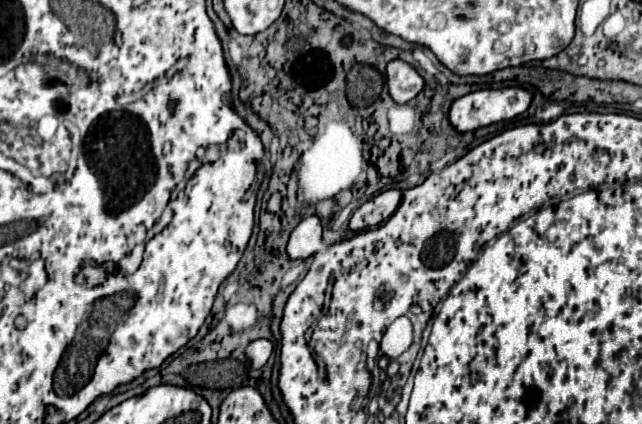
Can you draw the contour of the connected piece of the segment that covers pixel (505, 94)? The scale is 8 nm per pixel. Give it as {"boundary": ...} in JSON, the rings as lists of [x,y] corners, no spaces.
{"boundary":[[[524,88],[476,90],[452,102],[448,122],[456,132],[470,132],[522,114],[528,108],[530,100],[532,94]]]}

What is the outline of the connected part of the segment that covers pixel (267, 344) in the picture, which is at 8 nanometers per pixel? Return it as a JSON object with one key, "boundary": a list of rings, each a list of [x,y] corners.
{"boundary":[[[258,338],[254,342],[250,342],[250,346],[246,348],[245,355],[250,363],[250,369],[262,368],[273,353],[274,346],[270,340],[266,338]]]}

